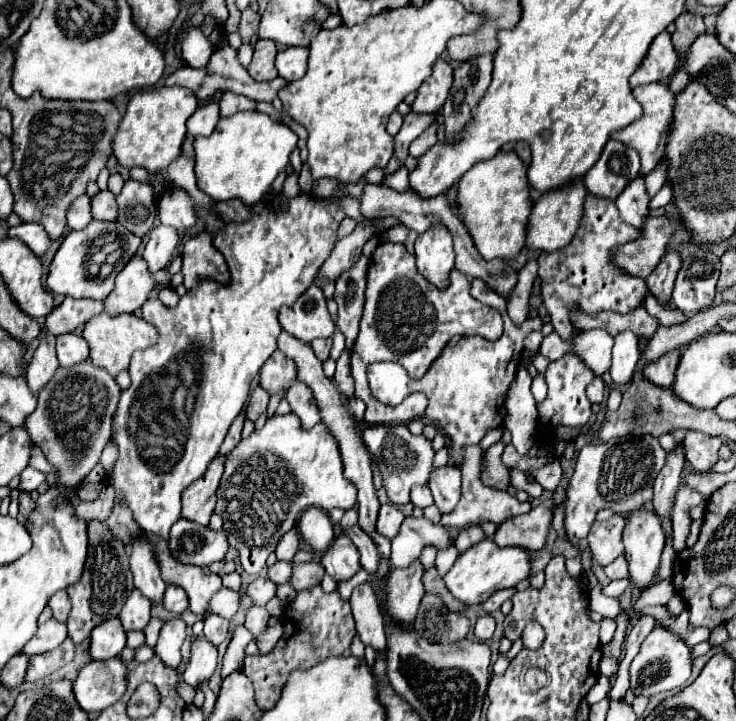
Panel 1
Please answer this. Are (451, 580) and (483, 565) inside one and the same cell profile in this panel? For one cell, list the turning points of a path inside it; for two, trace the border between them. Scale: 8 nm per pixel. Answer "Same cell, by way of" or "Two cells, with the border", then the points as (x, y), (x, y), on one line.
Same cell, by way of (453, 581)

